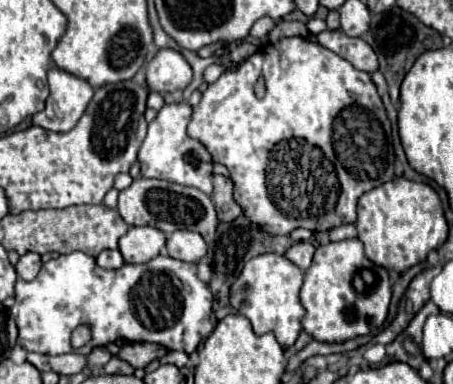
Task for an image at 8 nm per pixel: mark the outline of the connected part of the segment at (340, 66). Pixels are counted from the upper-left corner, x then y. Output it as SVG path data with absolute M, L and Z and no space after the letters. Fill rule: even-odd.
M290 36L290 38L282 38L278 42L266 44L262 46L256 54L252 54L250 58L246 58L242 64L238 64L234 70L224 72L214 84L208 84L208 88L202 94L202 100L198 106L194 106L194 114L192 120L188 124L188 134L196 140L200 140L212 154L214 162L220 162L228 168L230 172L230 180L234 182L234 198L240 204L240 208L244 210L244 214L258 226L262 226L266 232L270 234L290 234L294 228L308 228L312 232L324 232L330 230L334 226L342 226L348 222L356 222L356 204L358 198L364 192L370 192L372 188L388 182L394 178L394 148L388 140L388 116L386 110L382 106L382 100L376 92L376 86L370 78L368 72L356 70L350 62L346 62L344 58L340 58L338 54L334 54L332 50L310 42L308 38L302 36ZM258 76L266 78L266 94L264 98L256 98L254 94L254 82L258 80ZM378 120L378 128L372 128L372 122Z

